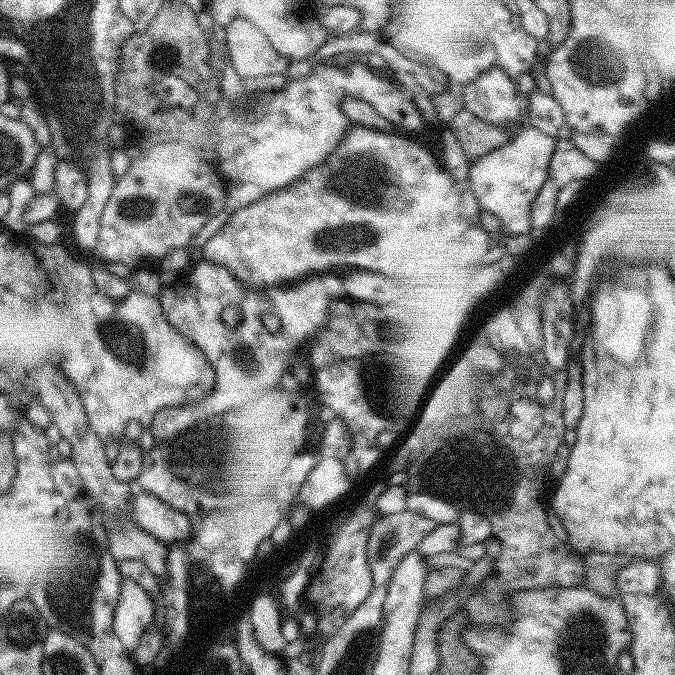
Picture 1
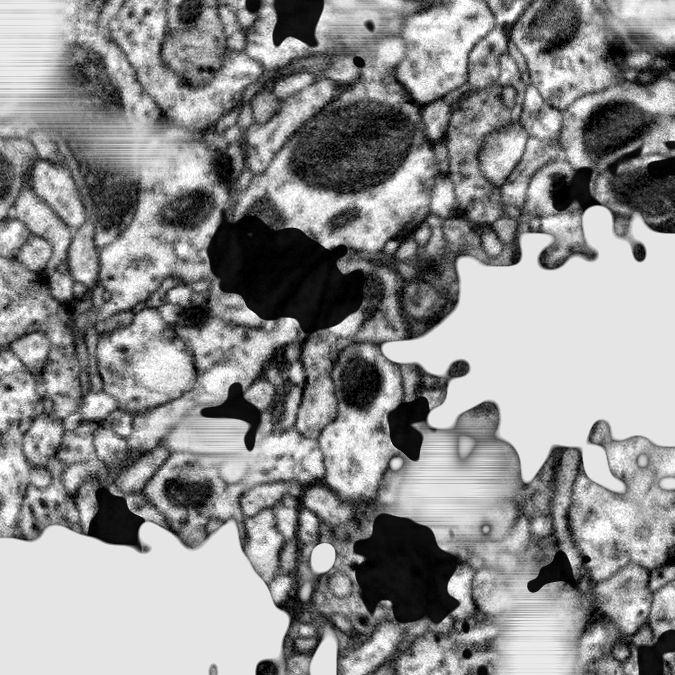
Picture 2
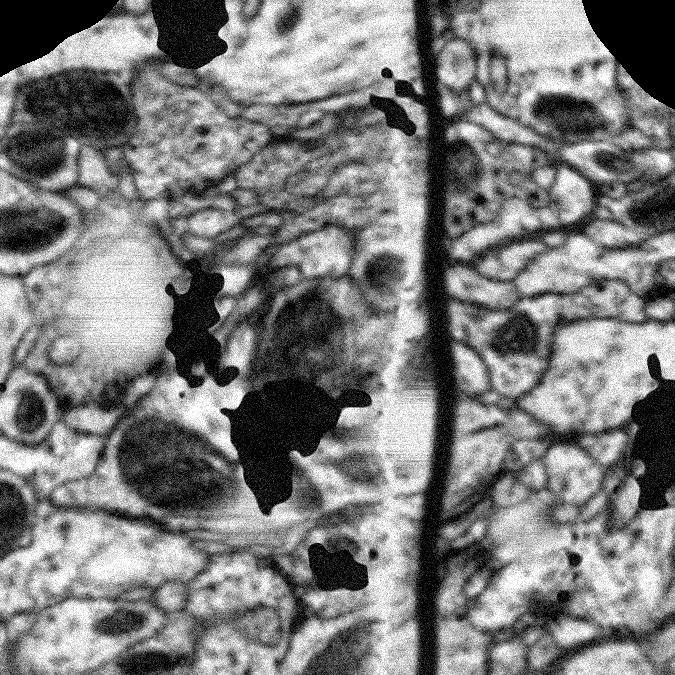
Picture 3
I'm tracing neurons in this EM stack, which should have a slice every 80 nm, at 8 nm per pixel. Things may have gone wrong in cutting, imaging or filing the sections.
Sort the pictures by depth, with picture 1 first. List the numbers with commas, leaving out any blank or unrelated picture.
1, 2, 3

